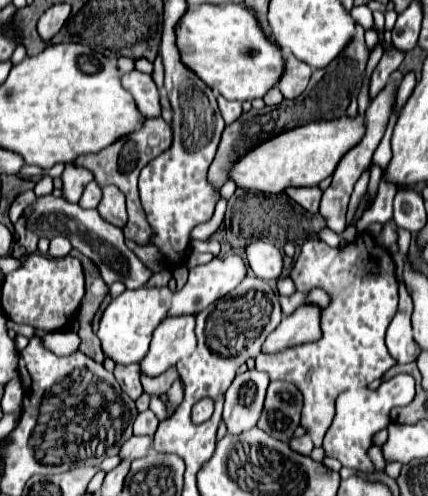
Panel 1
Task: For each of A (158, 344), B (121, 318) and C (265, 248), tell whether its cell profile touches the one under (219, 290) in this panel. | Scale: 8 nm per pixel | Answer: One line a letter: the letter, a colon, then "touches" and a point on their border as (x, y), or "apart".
A: touches (181, 315)
B: touches (170, 304)
C: touches (246, 264)

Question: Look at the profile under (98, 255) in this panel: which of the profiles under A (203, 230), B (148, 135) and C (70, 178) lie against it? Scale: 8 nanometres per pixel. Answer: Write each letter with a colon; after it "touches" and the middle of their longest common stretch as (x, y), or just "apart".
A: apart
B: touches (123, 234)
C: touches (68, 199)

